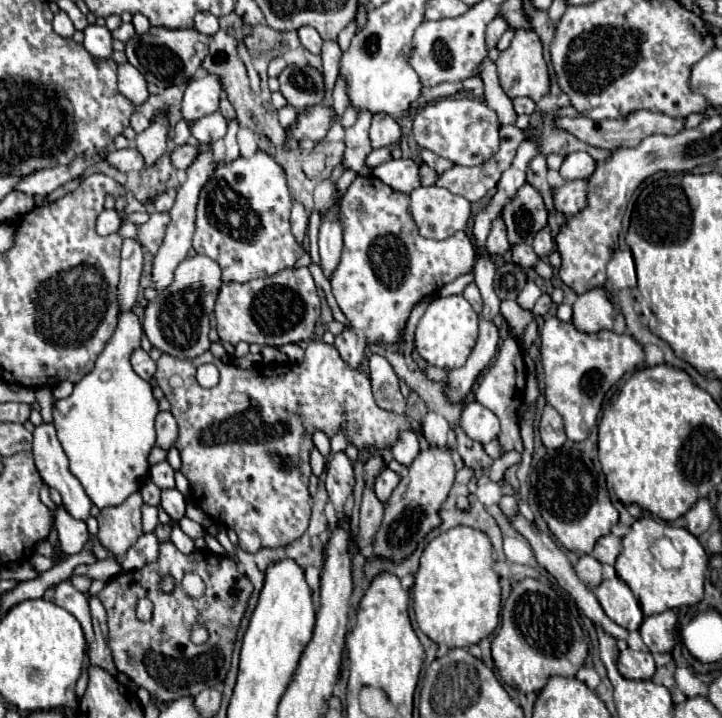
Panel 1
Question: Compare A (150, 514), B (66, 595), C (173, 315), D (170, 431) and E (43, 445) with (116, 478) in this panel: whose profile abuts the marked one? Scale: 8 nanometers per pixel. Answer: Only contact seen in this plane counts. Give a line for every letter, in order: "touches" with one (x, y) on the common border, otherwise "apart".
A: apart
B: apart
C: touches (142, 327)
D: touches (154, 427)
E: touches (68, 464)

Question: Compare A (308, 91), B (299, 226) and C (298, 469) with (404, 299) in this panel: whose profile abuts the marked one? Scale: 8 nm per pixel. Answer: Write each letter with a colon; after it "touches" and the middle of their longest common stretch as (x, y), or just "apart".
A: apart
B: apart
C: touches (342, 358)

